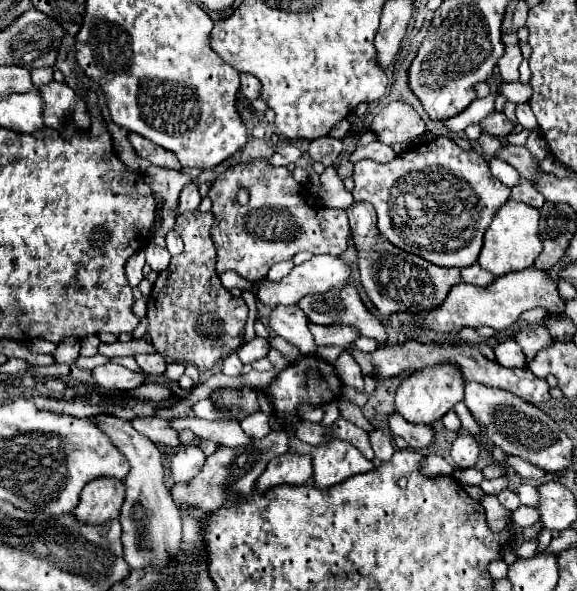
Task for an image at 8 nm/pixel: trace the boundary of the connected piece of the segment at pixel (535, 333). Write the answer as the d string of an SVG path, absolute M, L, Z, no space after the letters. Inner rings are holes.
M527 327L525 331L521 331L517 337L515 337L517 345L521 347L523 355L525 355L525 361L527 365L531 363L531 357L535 357L535 353L547 345L553 343L549 331L545 327Z

